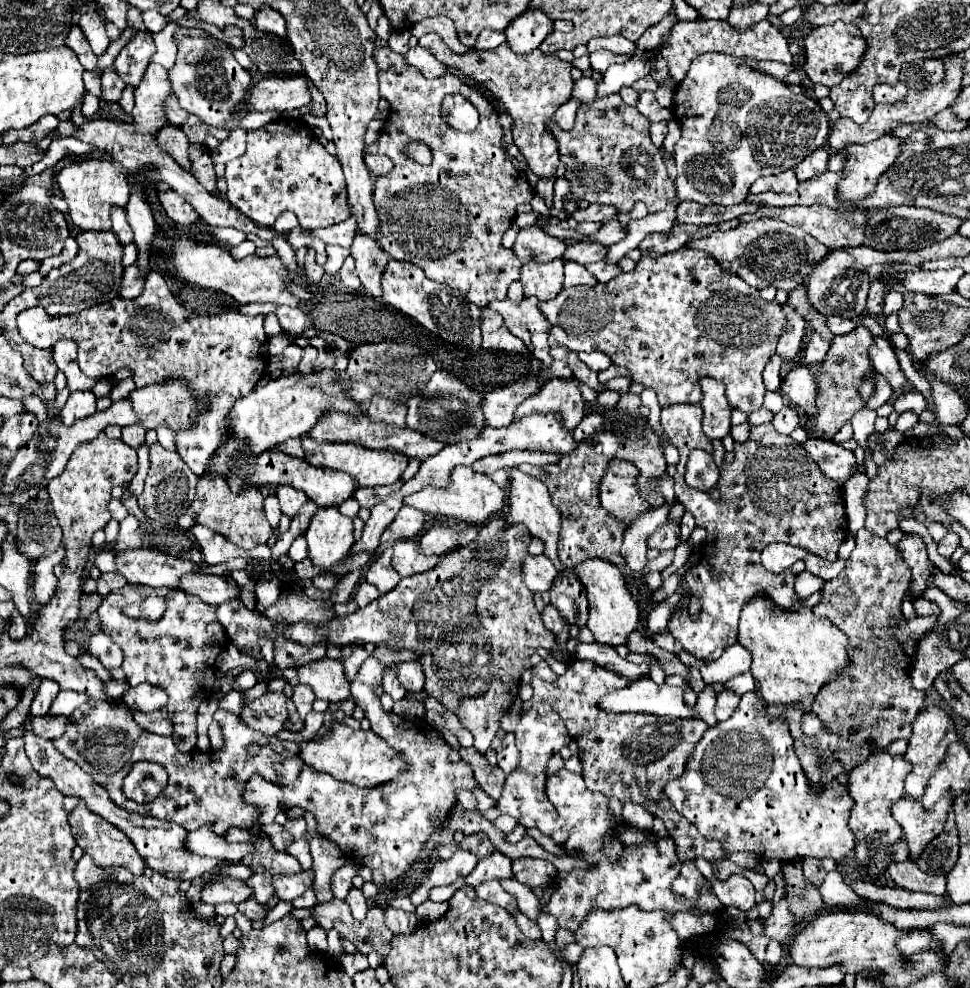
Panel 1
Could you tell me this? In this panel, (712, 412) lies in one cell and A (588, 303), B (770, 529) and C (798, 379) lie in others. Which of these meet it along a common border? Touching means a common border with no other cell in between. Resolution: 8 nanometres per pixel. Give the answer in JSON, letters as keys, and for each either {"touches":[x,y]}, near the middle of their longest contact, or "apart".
{"A":{"touches":[716,380]},"B":{"touches":[702,423]},"C":"apart"}

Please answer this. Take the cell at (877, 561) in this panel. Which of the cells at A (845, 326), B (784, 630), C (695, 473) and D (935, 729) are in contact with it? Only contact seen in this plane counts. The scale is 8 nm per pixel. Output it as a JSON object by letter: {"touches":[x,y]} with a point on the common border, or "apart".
{"A":"apart","B":{"touches":[847,653]},"C":"apart","D":{"touches":[912,724]}}

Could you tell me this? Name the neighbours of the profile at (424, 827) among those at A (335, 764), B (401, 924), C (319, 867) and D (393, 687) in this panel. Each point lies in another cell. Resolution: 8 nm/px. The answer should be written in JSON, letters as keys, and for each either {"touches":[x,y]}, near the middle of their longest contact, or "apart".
{"A":{"touches":[395,749]},"B":"apart","C":{"touches":[327,837]},"D":{"touches":[383,675]}}

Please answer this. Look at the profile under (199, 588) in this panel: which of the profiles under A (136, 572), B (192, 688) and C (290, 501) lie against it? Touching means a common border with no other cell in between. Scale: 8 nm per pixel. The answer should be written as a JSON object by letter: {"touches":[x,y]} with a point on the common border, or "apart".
{"A":{"touches":[184,575]},"B":{"touches":[196,596]},"C":"apart"}

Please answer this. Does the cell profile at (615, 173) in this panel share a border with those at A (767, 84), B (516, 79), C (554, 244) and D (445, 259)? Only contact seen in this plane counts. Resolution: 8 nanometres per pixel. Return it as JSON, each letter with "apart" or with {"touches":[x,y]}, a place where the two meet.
{"A":{"touches":[675,192]},"B":{"touches":[557,148]},"C":"apart","D":"apart"}

